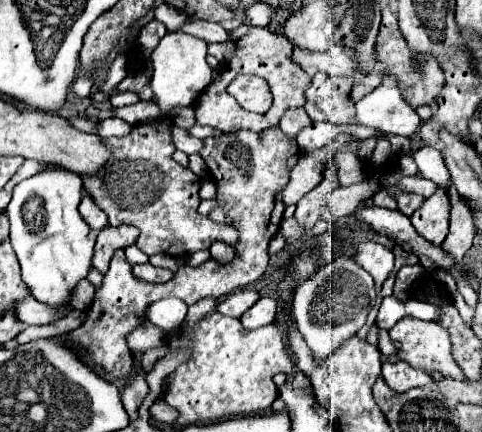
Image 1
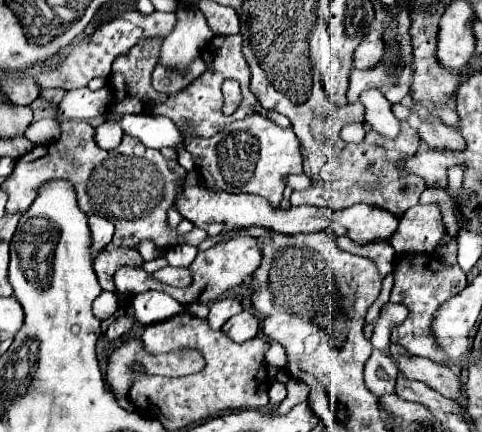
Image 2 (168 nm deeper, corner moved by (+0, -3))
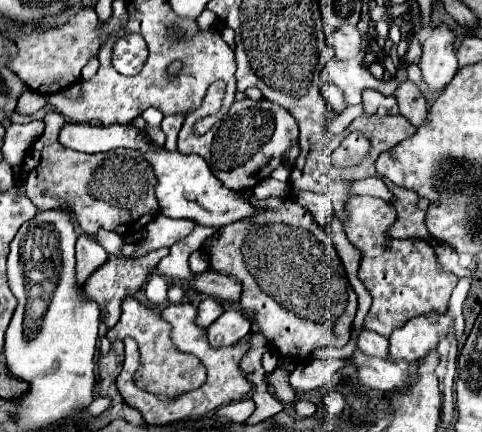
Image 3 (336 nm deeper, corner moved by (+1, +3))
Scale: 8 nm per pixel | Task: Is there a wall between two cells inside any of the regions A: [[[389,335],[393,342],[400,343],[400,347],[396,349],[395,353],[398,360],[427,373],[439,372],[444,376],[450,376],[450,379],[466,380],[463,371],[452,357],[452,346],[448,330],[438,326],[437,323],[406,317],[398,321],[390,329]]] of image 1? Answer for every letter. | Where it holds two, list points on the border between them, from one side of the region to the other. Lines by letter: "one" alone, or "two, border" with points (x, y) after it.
A: one

